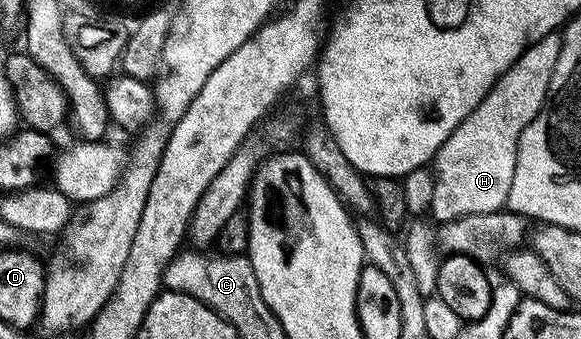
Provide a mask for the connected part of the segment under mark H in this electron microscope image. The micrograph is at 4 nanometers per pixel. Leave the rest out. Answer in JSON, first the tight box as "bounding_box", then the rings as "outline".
{"bounding_box":[430,34,559,221],"outline":[[[553,34],[534,42],[492,83],[482,102],[478,102],[470,115],[452,131],[450,138],[442,142],[430,164],[434,178],[430,209],[433,221],[499,212],[507,205],[510,186],[514,182],[520,136],[542,110],[559,53],[559,35]]]}

